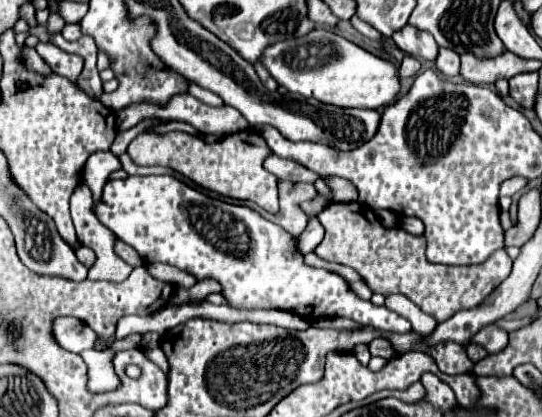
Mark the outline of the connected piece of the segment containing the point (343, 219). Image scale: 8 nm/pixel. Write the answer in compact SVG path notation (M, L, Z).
M332 202L332 204L328 204L320 212L320 222L326 228L326 236L316 246L314 252L324 260L332 260L332 262L352 266L366 280L366 284L372 288L372 292L378 292L382 296L388 296L388 294L408 296L420 310L424 310L426 314L430 314L438 322L444 322L444 320L452 318L452 314L456 314L460 310L476 308L498 284L502 284L508 278L508 274L512 270L512 258L504 250L496 250L484 264L474 264L474 266L432 264L426 258L424 236L414 236L414 234L406 232L400 226L386 228L386 226L382 226L382 222L378 220L376 214L366 214L366 208L368 206L364 206L360 202L346 202L346 204Z

